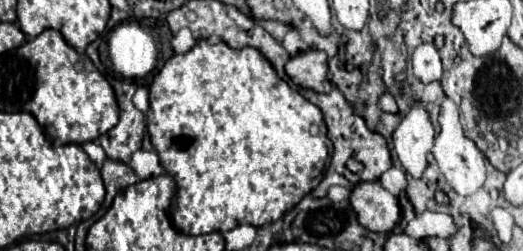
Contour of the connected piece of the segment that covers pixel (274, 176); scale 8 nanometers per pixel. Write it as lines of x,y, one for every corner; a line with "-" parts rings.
198,39
196,45
188,53
174,55
172,59
168,59
164,63
164,67
154,77
154,83
150,87
150,109
146,113
146,127
148,127
148,135
152,139
152,145
154,145
156,153
160,155
162,167
176,181
176,195
170,203
170,219
172,219
174,227
186,235
206,235
212,231
226,233
232,227
238,227
244,223
262,227
266,223
278,221
286,211
290,211
296,203
300,203
302,197
306,197
308,193
312,193
318,187
318,183
324,179
324,173
328,169
332,149
334,149
332,141
326,135
328,129
326,129
324,115
314,103
304,99
296,89
292,89
284,79
280,79
272,67
272,63
268,63
268,59
260,51
256,51
254,47
232,49
224,41
210,43
206,39

